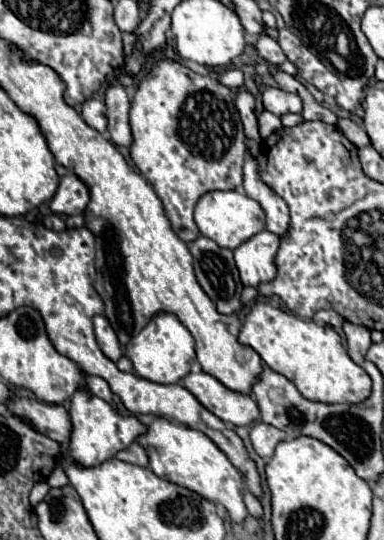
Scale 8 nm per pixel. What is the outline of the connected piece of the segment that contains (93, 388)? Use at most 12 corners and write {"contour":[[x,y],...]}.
{"contour":[[87,376],[85,386],[91,394],[111,402],[111,388],[99,376]]}

